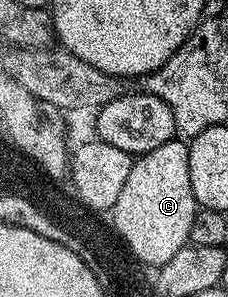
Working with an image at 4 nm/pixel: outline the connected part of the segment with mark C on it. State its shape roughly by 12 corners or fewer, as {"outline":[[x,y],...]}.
{"outline":[[190,148],[135,157],[112,222],[162,265],[190,242]]}

